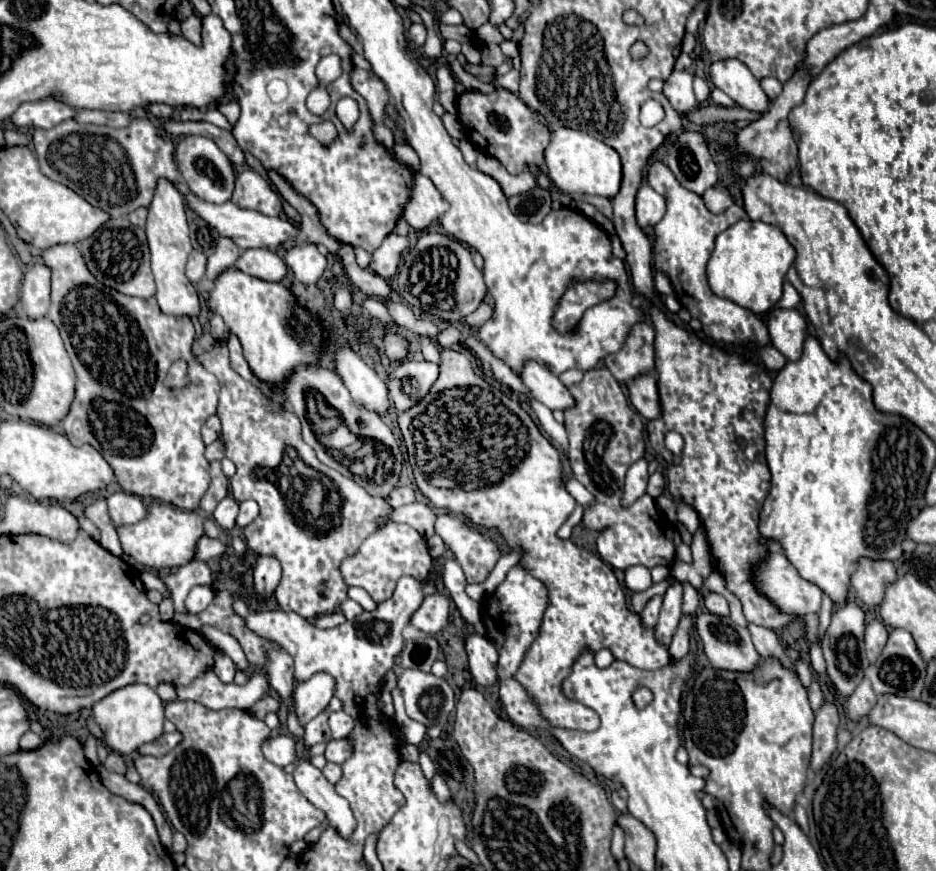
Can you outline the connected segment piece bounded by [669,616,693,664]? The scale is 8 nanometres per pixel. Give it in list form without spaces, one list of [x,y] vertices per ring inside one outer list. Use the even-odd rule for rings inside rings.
[[[683,616],[681,620],[681,626],[677,628],[675,636],[673,636],[673,646],[669,648],[669,654],[671,654],[671,664],[683,660],[689,652],[689,628],[691,628],[691,616]]]

